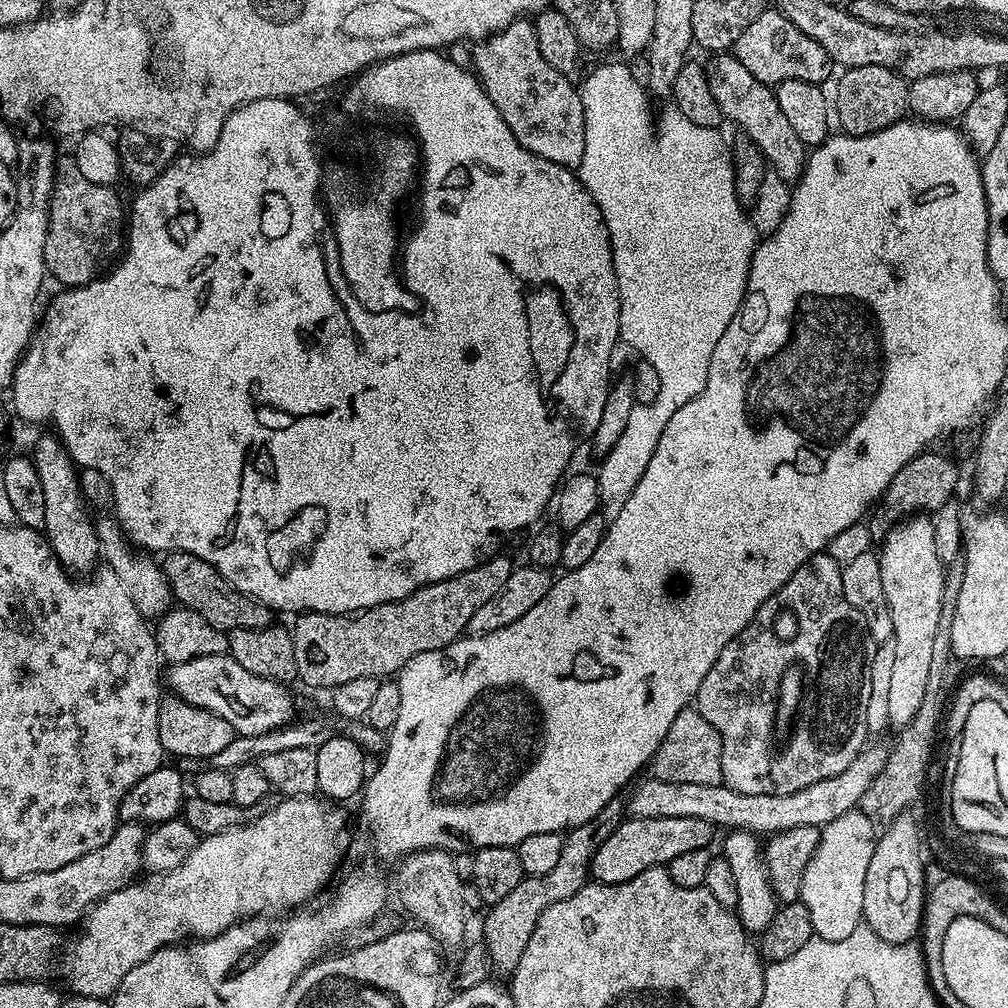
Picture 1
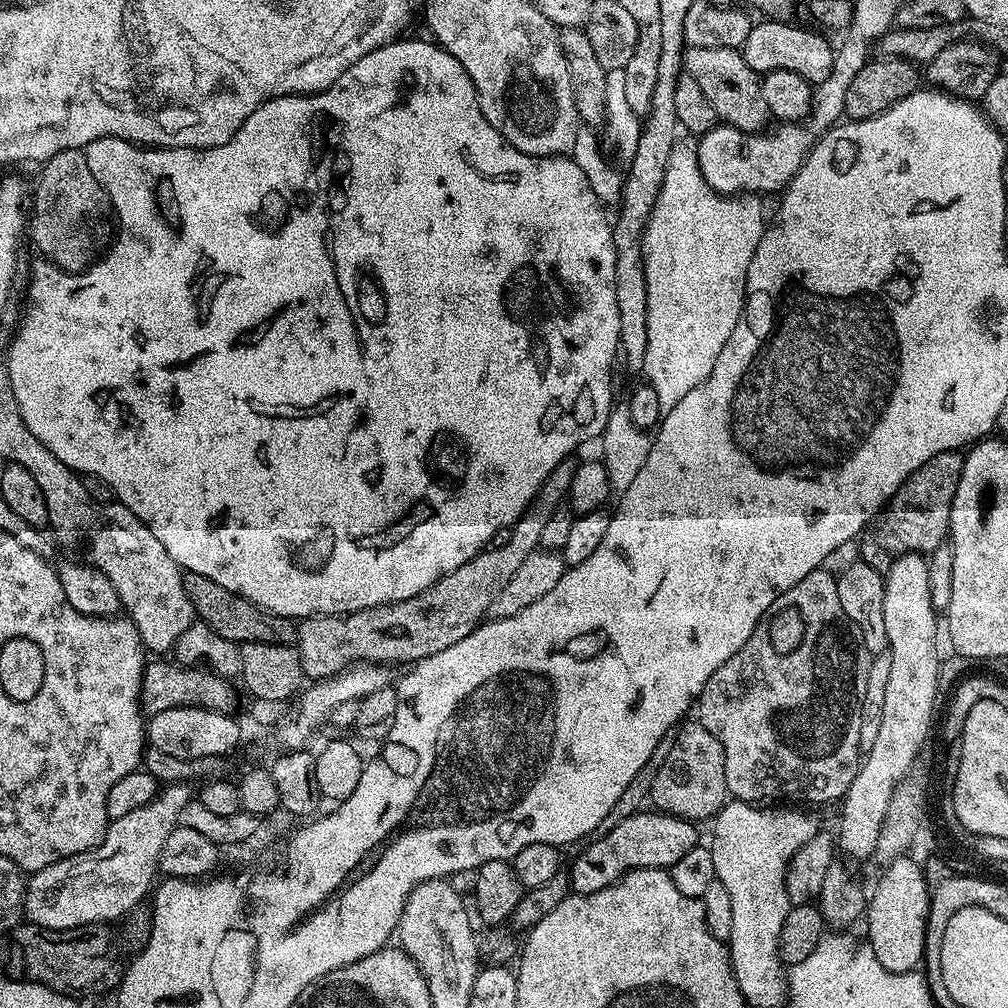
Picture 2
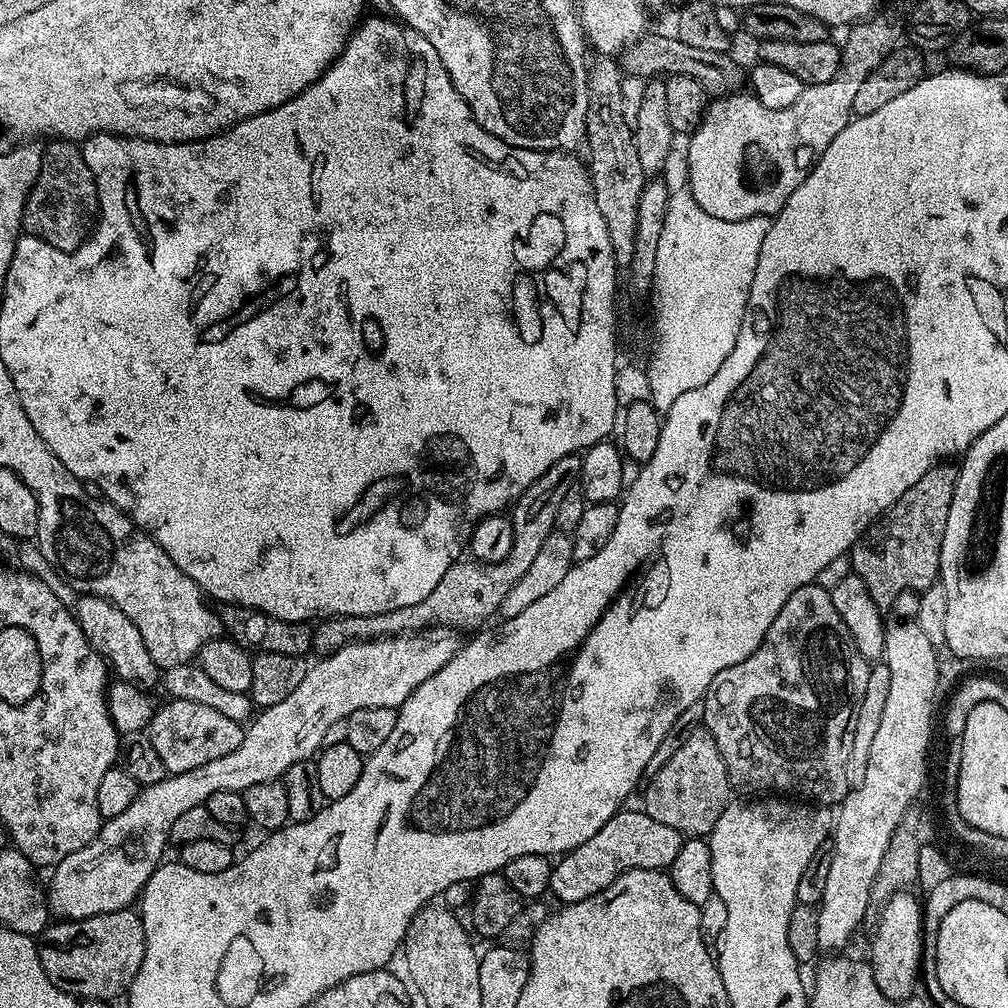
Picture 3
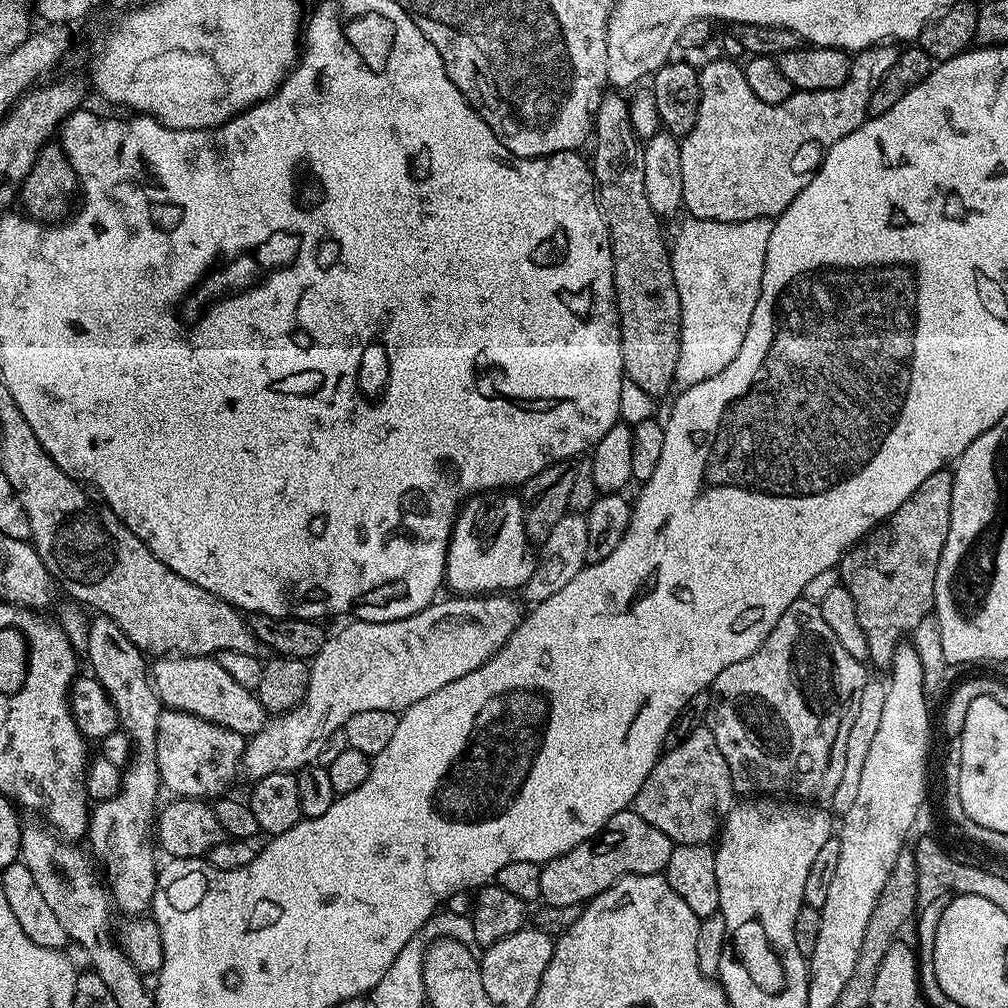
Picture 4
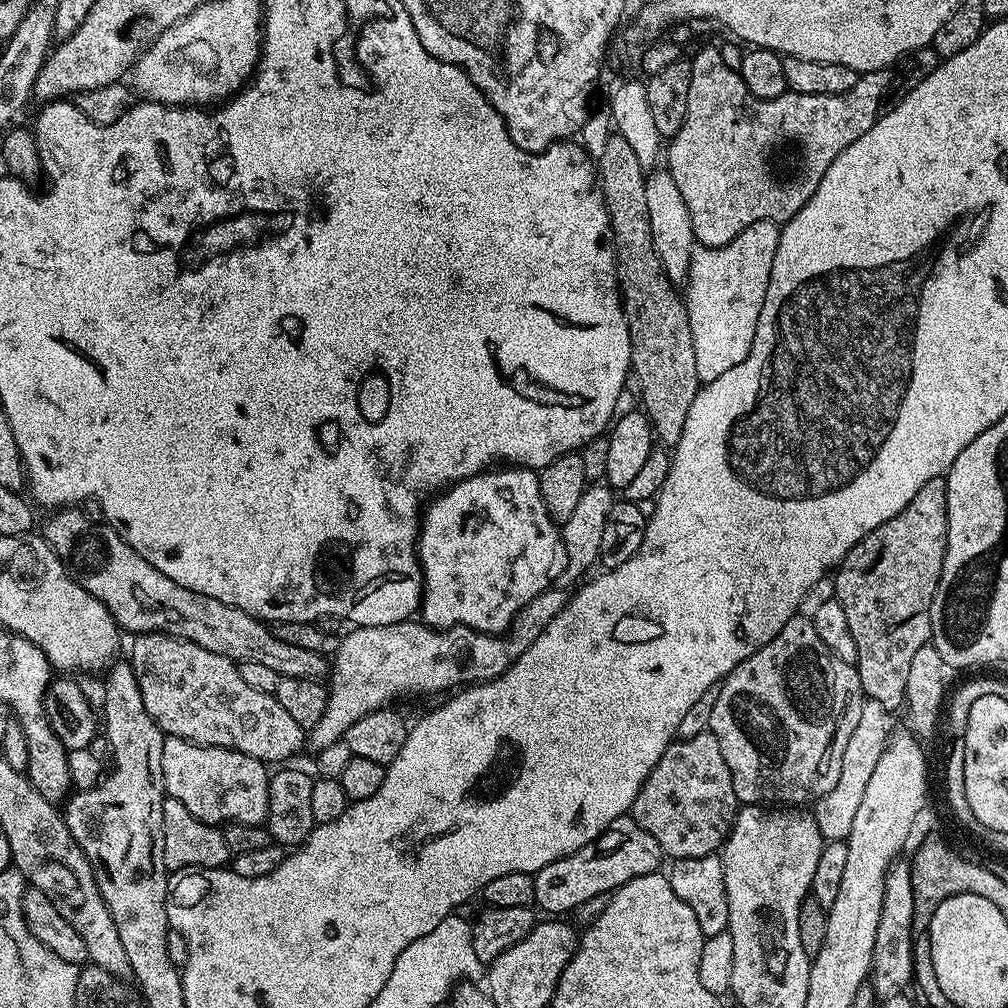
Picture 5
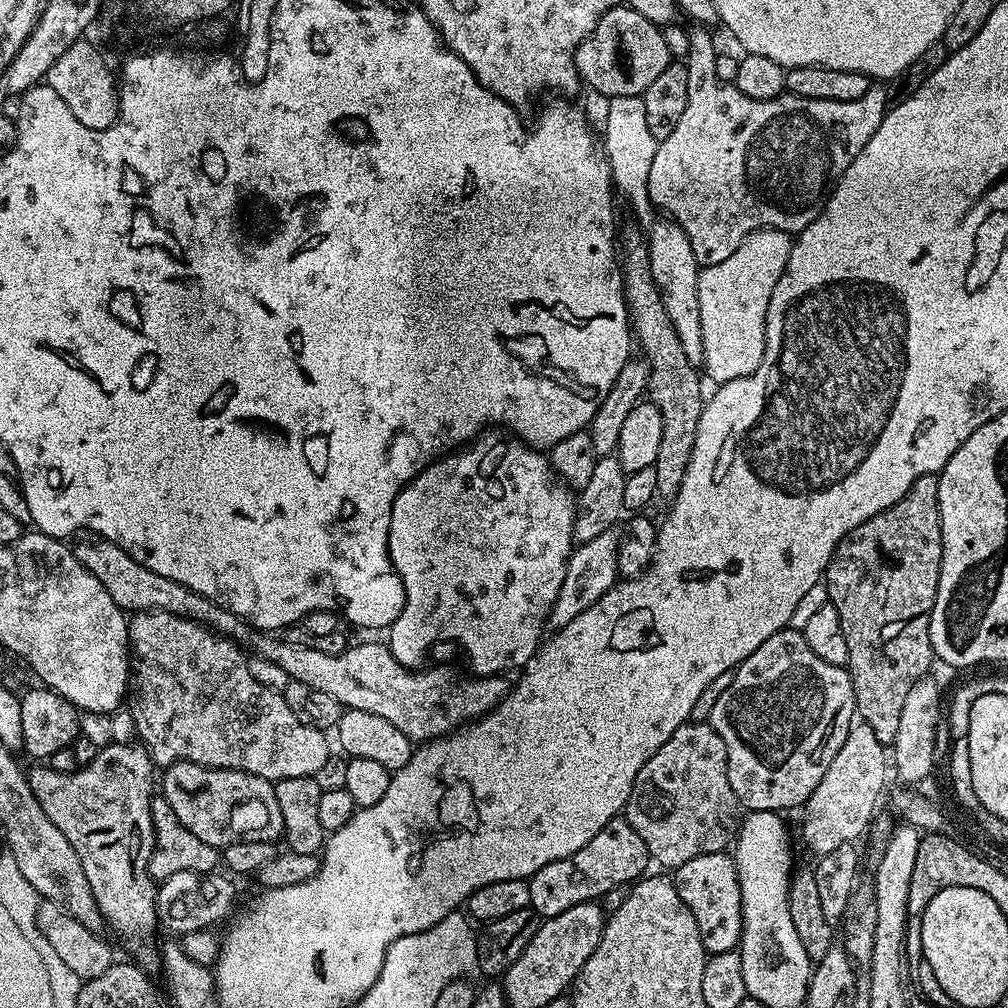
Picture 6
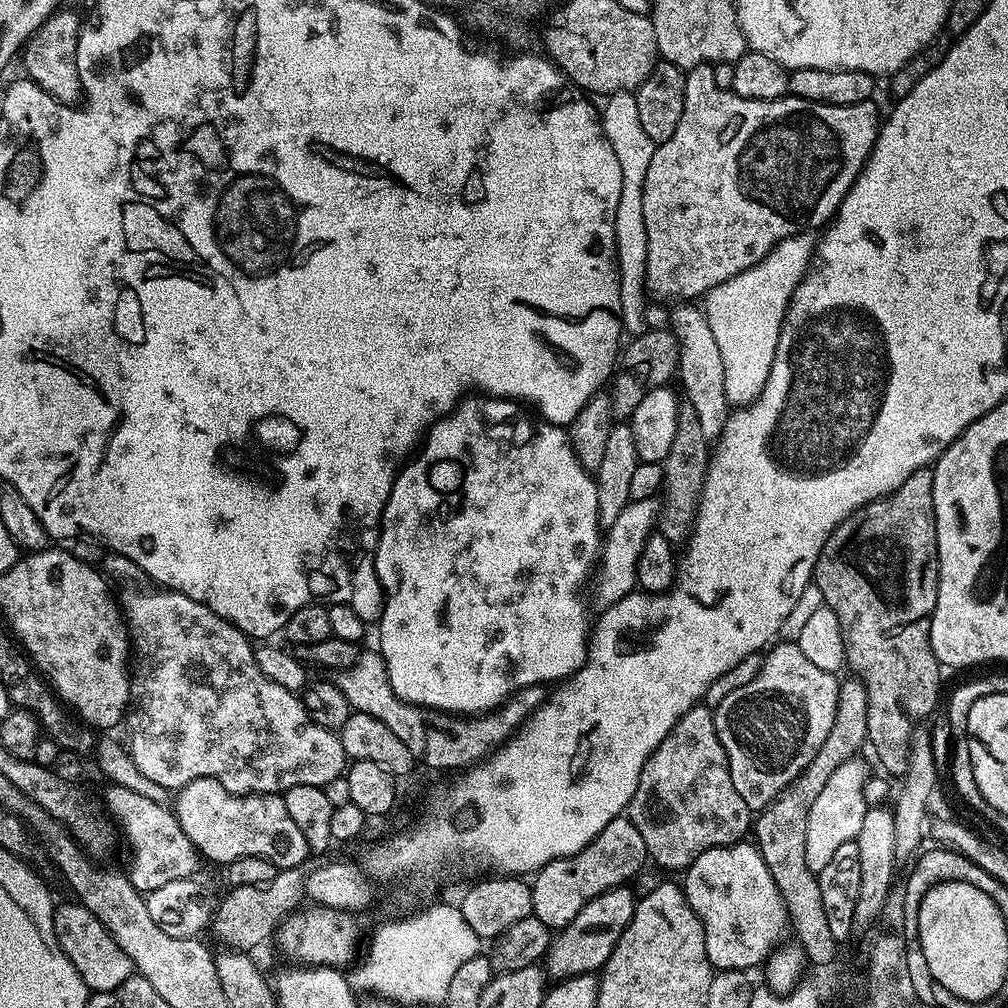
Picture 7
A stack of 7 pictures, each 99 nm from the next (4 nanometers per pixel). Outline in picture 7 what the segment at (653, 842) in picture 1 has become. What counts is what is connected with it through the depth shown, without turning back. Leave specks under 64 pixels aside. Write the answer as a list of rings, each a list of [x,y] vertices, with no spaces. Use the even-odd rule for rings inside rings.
[[[621,814],[614,817],[594,839],[588,843],[575,856],[567,856],[561,860],[555,860],[535,873],[532,885],[532,915],[536,916],[549,930],[565,928],[572,921],[574,914],[586,906],[595,896],[604,892],[610,892],[613,888],[619,888],[629,883],[628,879],[639,870],[648,860],[646,842],[642,842],[642,834],[634,830],[634,826],[628,821],[627,815]]]

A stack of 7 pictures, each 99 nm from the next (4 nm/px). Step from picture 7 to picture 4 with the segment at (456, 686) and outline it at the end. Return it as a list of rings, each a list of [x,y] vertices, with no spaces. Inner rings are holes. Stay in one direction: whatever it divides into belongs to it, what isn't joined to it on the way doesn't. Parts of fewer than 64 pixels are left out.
[[[485,490],[475,496],[468,497],[464,501],[461,509],[456,514],[456,524],[452,527],[452,536],[448,539],[448,566],[446,569],[446,584],[447,587],[453,588],[453,593],[459,594],[465,597],[475,597],[477,594],[496,594],[501,590],[512,590],[508,588],[516,588],[516,590],[523,589],[525,582],[530,578],[530,574],[536,568],[536,560],[534,559],[534,552],[530,547],[530,541],[528,538],[528,530],[526,527],[526,508],[522,503],[519,495],[513,494],[508,490]]]

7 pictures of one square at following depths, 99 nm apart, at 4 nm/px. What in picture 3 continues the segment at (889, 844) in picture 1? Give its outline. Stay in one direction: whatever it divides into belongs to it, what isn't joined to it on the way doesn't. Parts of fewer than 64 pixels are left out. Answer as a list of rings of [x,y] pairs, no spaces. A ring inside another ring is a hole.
[[[911,891],[897,892],[892,898],[884,902],[883,908],[879,909],[880,921],[876,924],[876,933],[872,936],[872,957],[870,963],[872,973],[878,982],[878,990],[891,1000],[907,1000],[913,995],[912,992],[918,988],[921,979],[920,955],[924,949],[924,917],[922,915],[922,904],[919,899],[912,897]]]

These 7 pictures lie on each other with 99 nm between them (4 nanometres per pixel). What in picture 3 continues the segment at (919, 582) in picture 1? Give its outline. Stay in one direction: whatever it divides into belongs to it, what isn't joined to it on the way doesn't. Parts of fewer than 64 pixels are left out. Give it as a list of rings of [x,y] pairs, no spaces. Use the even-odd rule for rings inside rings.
[[[903,592],[892,603],[891,611],[898,615],[887,621],[884,630],[883,664],[890,670],[890,695],[882,710],[882,722],[874,733],[874,743],[870,745],[870,758],[866,762],[866,778],[862,786],[851,789],[840,801],[834,816],[834,858],[830,862],[830,875],[826,878],[826,890],[818,905],[818,946],[821,953],[836,954],[848,944],[848,939],[860,928],[864,915],[870,912],[870,888],[874,876],[895,830],[909,815],[912,803],[924,784],[928,772],[928,743],[932,740],[932,707],[936,704],[936,687],[940,684],[940,664],[936,661],[938,650],[926,638],[922,626],[916,621],[918,614],[917,593]]]

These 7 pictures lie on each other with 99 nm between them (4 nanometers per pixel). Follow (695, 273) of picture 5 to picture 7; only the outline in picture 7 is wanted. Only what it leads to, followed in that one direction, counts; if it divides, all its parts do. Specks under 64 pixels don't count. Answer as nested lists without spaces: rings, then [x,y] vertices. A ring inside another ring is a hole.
[[[811,231],[800,232],[796,236],[778,242],[764,258],[742,270],[740,274],[714,286],[702,300],[704,314],[714,330],[714,342],[718,342],[718,351],[722,353],[722,374],[726,386],[726,398],[729,405],[743,406],[755,400],[756,395],[766,386],[770,366],[774,366],[774,350],[778,350],[778,334],[784,321],[784,311],[794,290],[800,285],[800,279],[809,270],[814,255],[814,236]]]

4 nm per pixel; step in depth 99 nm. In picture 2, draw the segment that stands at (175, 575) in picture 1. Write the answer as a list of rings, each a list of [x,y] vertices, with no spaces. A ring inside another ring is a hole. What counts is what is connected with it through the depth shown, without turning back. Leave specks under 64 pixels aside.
[[[184,572],[184,589],[186,598],[190,598],[194,606],[199,623],[210,626],[214,634],[222,634],[222,638],[230,638],[230,642],[238,645],[246,642],[270,642],[274,646],[295,645],[298,624],[291,616],[265,612],[263,608],[254,606],[254,602],[226,590],[226,586],[218,586],[218,582],[202,578],[202,574]]]

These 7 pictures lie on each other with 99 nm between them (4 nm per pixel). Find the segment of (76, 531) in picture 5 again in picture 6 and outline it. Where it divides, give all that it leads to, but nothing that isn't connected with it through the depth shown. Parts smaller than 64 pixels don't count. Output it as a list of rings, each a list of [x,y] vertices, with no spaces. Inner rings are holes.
[[[95,542],[96,544],[75,545],[74,551],[78,562],[106,586],[110,598],[123,608],[125,613],[169,612],[197,620],[213,632],[235,640],[241,646],[249,644],[255,655],[268,659],[286,670],[289,681],[297,680],[302,686],[311,686],[322,690],[322,694],[331,694],[341,709],[367,710],[369,714],[378,714],[386,722],[394,722],[406,738],[414,742],[438,740],[456,731],[465,721],[479,720],[490,709],[495,708],[510,691],[510,684],[503,675],[476,676],[472,680],[455,680],[452,676],[443,676],[440,672],[424,672],[404,668],[394,658],[387,643],[356,644],[353,643],[342,654],[322,654],[322,650],[310,650],[310,646],[295,644],[276,634],[264,630],[254,630],[252,625],[235,616],[230,610],[218,607],[202,594],[191,592],[170,578],[154,574],[142,566],[126,550],[117,544]]]

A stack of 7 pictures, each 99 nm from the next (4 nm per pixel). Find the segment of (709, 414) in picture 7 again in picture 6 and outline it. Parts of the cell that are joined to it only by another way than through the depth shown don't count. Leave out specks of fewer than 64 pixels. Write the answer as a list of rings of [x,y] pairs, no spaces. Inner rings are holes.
[[[660,218],[651,221],[652,229],[646,232],[648,257],[650,258],[650,274],[660,291],[662,306],[666,306],[666,314],[670,314],[670,322],[682,341],[682,350],[686,358],[697,366],[703,365],[702,350],[702,314],[698,311],[698,278],[701,265],[696,263],[694,250],[690,250],[690,238],[686,238],[677,224],[671,219]]]

